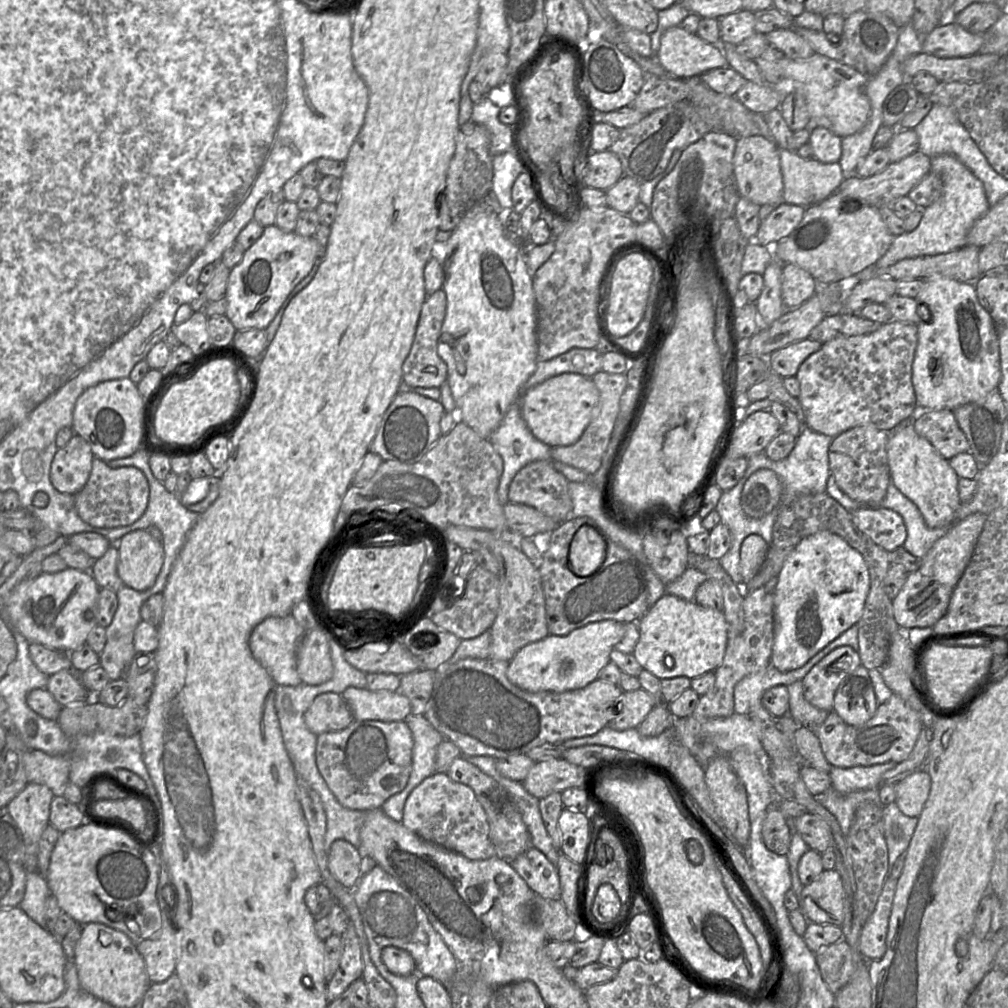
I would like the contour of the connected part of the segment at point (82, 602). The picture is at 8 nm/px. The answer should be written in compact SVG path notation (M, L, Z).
M68 567L55 573L41 572L33 579L24 578L12 590L7 601L7 618L29 643L72 653L86 644L89 632L98 624L99 590L87 571Z

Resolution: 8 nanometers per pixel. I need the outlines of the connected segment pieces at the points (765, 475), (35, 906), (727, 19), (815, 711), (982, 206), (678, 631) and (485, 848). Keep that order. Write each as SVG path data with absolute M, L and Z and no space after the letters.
M757 470L743 487L741 507L747 516L761 518L778 504L781 493L782 483L774 471Z
M27 872L26 890L19 907L39 926L45 927L45 901L50 895L46 879L37 872Z
M741 9L718 19L721 43L737 45L751 36L754 30L754 13Z
M802 681L787 686L789 691L789 714L798 724L806 727L817 727L828 717L829 711L811 705L803 694Z
M939 155L931 158L930 172L942 179L941 196L932 205L921 209L923 216L915 230L894 237L887 252L876 262L876 267L889 267L906 258L945 254L966 246L970 229L990 209L983 183L957 157Z
M665 593L637 621L637 625L640 637L633 655L644 670L659 679L679 676L693 679L714 672L723 662L728 642L723 611Z
M435 772L412 790L406 799L401 823L422 839L470 860L485 860L497 855L489 839L485 810L473 790L452 781L446 773Z

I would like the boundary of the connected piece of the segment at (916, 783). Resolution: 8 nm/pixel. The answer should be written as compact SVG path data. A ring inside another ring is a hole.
M920 770L894 784L895 803L908 817L918 818L931 789L931 778L926 770Z

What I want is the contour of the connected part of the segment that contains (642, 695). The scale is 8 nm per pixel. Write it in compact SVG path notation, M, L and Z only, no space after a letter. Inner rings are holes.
M644 689L623 692L618 703L621 703L621 712L607 725L623 731L637 728L655 706L655 700Z

